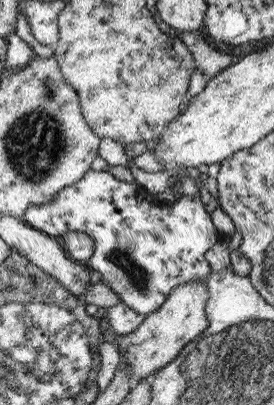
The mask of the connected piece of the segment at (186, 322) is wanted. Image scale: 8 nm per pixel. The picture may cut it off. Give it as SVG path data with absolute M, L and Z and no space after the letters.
M205 279L175 286L164 302L152 314L147 314L146 319L133 332L107 337L118 353L118 365L125 367L129 373L127 377L133 384L168 365L189 341L203 332L206 327L204 303L207 298Z

